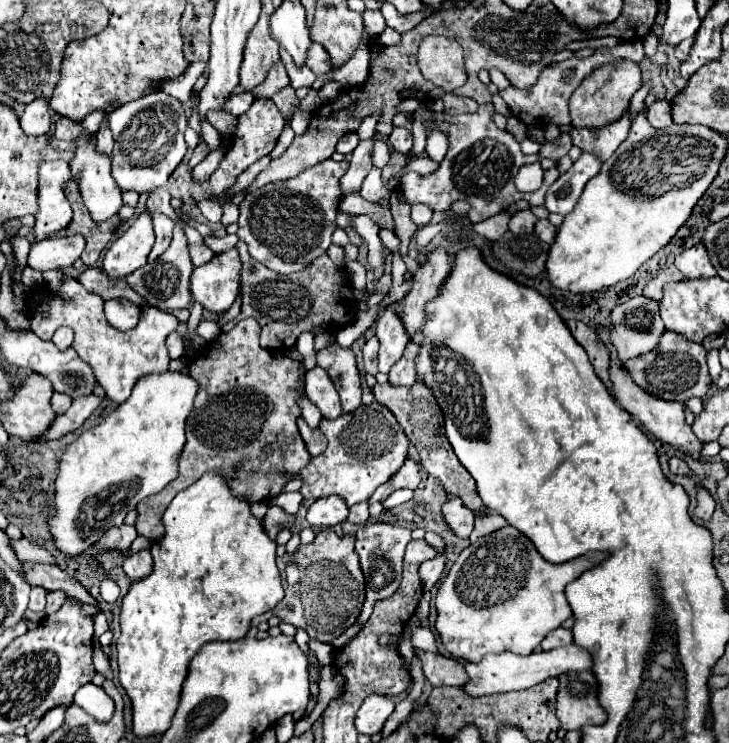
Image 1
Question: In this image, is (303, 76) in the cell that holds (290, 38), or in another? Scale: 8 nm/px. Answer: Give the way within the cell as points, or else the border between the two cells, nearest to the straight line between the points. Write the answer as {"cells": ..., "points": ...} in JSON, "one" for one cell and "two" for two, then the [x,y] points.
{"cells":"two","points":[[279,46],[284,47],[286,51],[290,53],[296,65],[300,67],[305,65]]}

